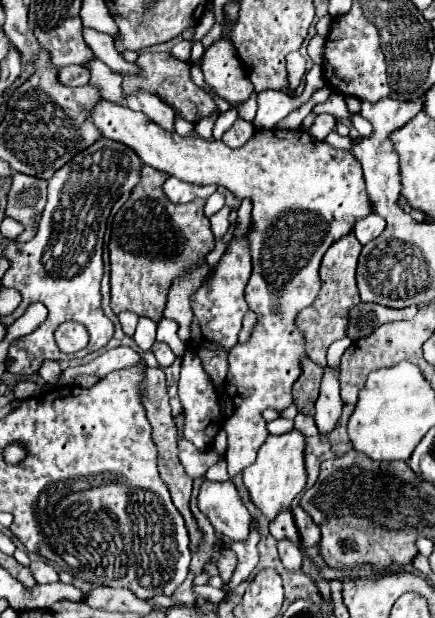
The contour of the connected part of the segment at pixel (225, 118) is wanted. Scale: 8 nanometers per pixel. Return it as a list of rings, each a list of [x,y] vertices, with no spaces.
[[[230,108],[228,112],[222,112],[220,118],[216,120],[216,126],[214,126],[214,138],[220,140],[222,134],[236,122],[236,118],[238,118],[238,112],[234,108]]]

